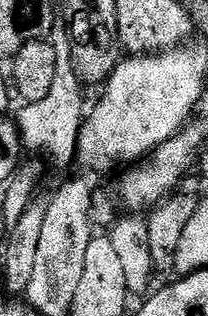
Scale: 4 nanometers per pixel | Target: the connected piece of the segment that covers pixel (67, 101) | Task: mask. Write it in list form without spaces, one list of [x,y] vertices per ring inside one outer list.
[[[57,22],[52,27],[50,41],[54,48],[55,67],[54,84],[50,87],[50,94],[40,102],[25,103],[18,115],[18,127],[22,137],[22,144],[29,153],[45,152],[52,160],[76,160],[76,143],[80,138],[80,125],[86,119],[86,104],[84,108],[85,89],[80,79],[74,74],[74,58],[70,58],[70,38],[68,25]]]

